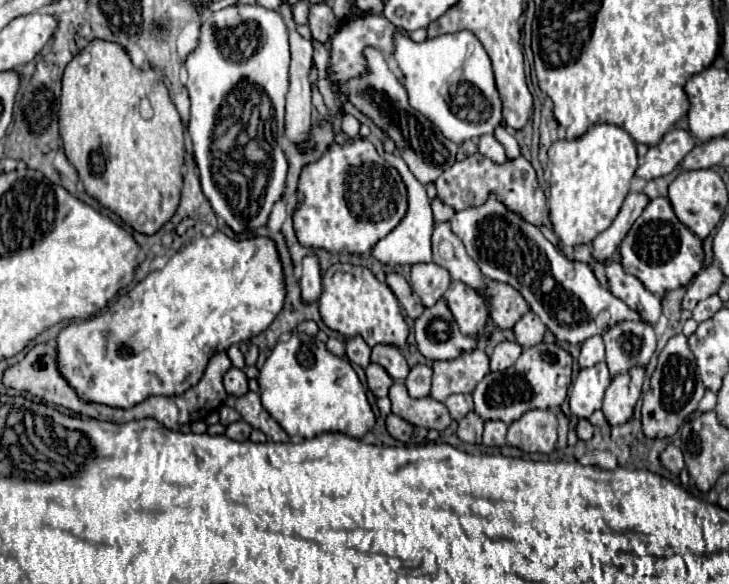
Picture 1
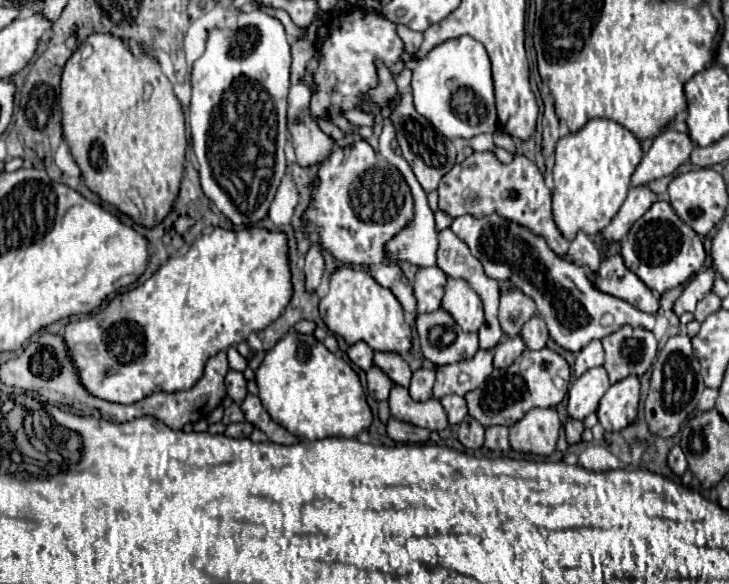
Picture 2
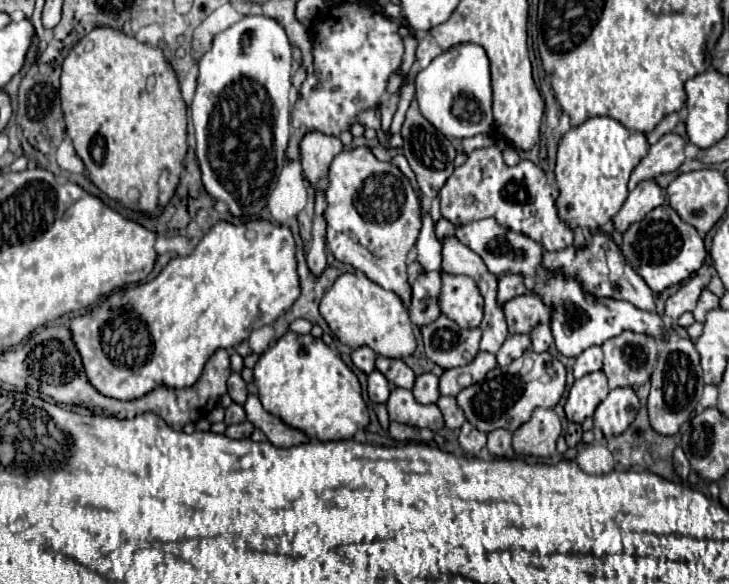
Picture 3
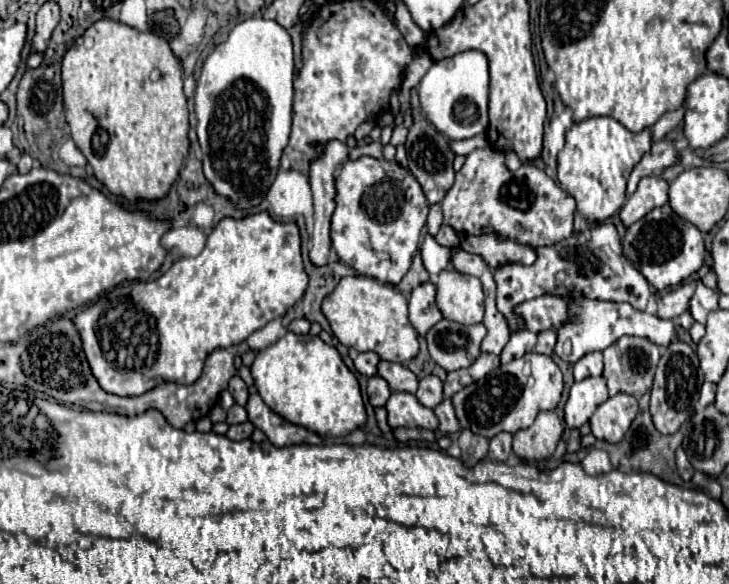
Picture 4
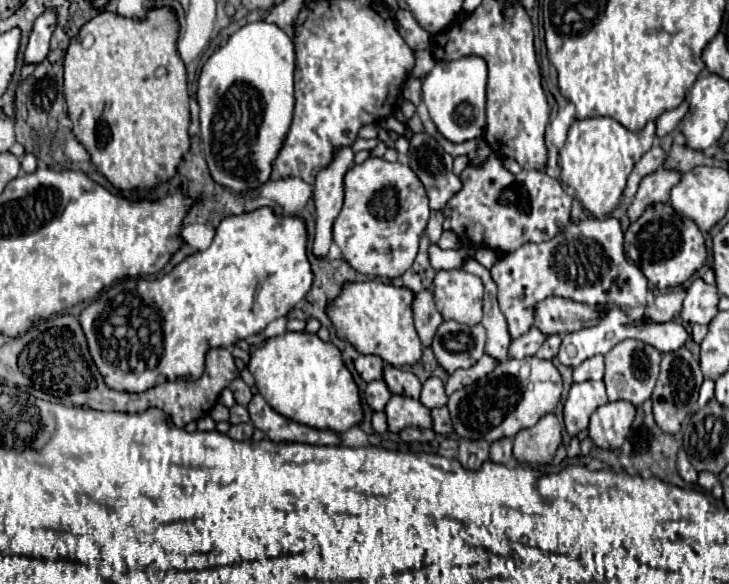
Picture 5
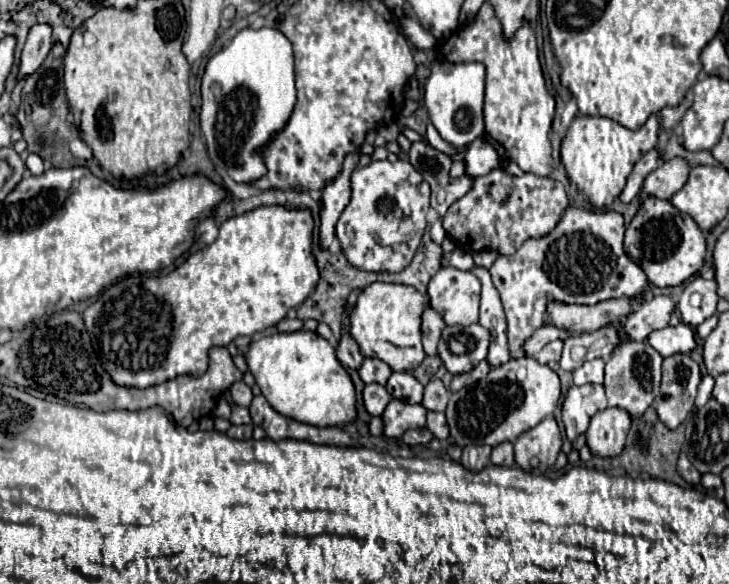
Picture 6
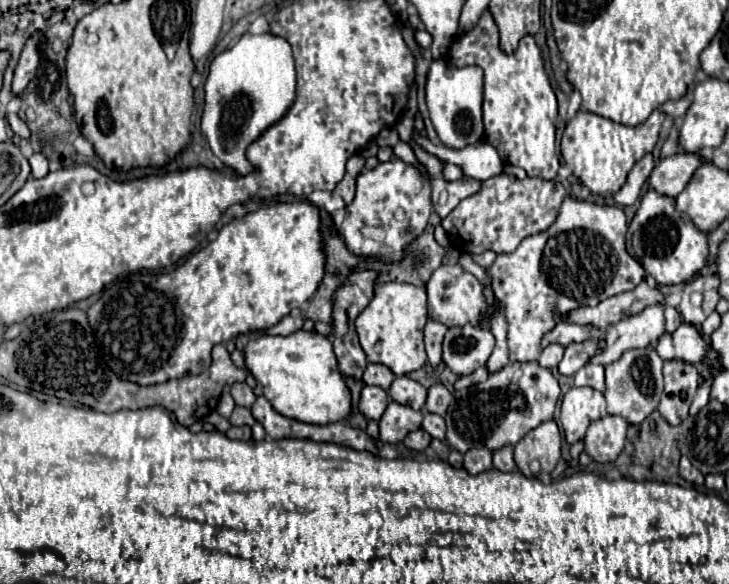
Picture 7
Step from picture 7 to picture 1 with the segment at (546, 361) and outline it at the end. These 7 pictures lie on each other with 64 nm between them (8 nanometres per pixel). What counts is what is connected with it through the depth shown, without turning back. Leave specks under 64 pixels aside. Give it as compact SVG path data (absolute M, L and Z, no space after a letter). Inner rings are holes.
M530 310L526 312L516 324L514 324L514 336L516 336L516 342L520 346L534 346L538 342L542 342L544 338L544 332L546 332L546 326L544 322Z

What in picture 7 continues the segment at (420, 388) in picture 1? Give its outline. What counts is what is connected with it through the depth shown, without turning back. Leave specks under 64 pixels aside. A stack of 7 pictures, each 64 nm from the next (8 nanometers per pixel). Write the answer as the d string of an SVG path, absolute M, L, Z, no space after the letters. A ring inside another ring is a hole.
M436 382L434 386L428 388L428 398L426 398L424 410L444 416L444 414L446 414L446 408L448 408L448 404L450 404L450 400L452 400L452 394L450 394L440 382Z

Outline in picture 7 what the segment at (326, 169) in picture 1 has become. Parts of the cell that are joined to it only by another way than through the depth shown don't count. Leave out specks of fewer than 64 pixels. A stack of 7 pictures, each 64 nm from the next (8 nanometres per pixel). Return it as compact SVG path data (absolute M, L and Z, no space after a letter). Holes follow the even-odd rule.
M402 160L380 162L356 178L356 196L338 232L354 256L378 258L388 264L400 262L406 256L406 246L424 232L430 212L430 182L424 180L420 170Z

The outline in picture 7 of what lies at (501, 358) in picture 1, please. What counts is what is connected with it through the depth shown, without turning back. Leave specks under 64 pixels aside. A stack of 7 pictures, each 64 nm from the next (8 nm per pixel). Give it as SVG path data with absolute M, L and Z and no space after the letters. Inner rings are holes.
M558 322L556 328L552 328L552 332L544 334L544 340L540 342L542 348L558 342L562 346L568 346L570 342L584 342L588 338L598 338L600 332L592 326L578 326L578 324L570 324L570 322Z

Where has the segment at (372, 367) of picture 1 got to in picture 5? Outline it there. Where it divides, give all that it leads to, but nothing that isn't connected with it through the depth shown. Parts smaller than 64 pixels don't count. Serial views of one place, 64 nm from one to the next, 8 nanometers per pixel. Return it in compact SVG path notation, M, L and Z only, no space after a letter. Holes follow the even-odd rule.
M374 380L374 382L368 382L366 386L366 402L372 410L384 410L386 402L390 400L392 392L388 392L388 386L384 384L384 380Z

